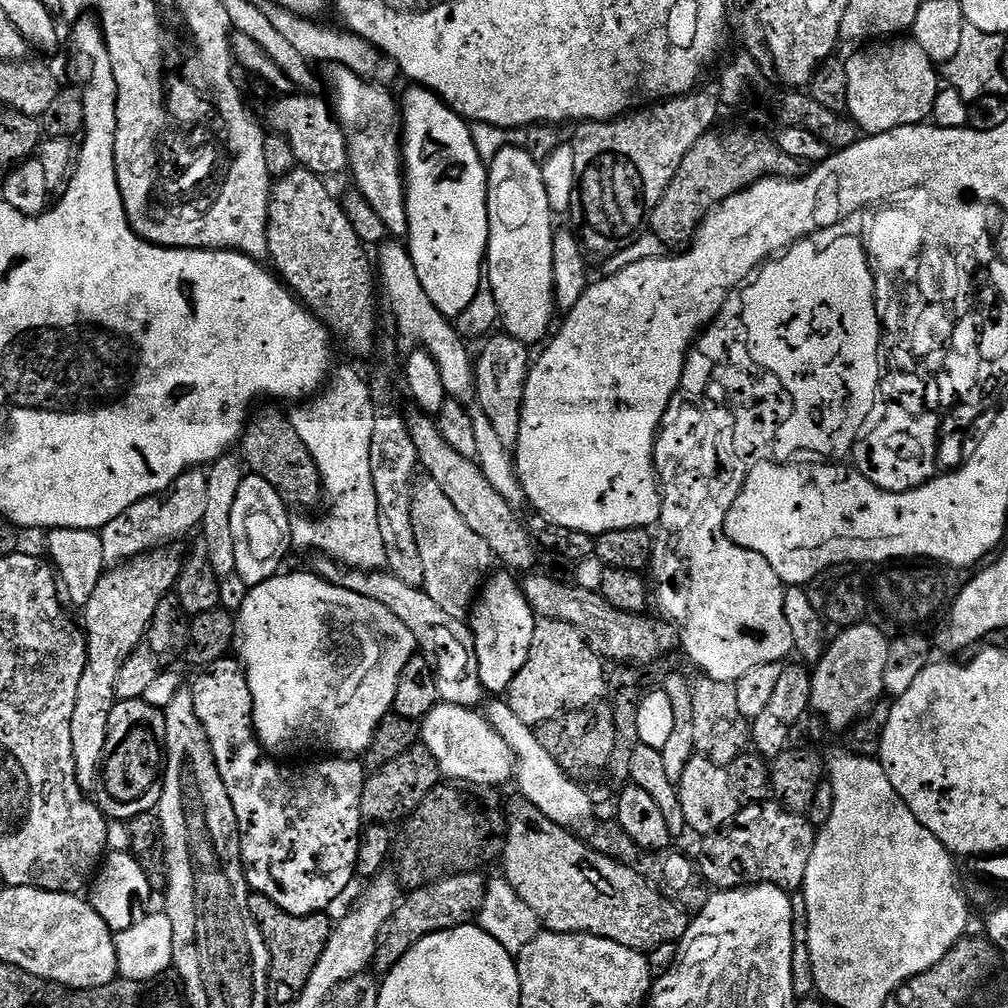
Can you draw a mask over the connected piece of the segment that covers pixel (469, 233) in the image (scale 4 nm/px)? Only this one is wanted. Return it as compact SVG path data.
M419 86L402 96L403 123L412 127L412 144L416 152L403 153L403 169L406 173L409 230L406 237L408 253L412 255L422 290L426 290L430 302L438 306L447 320L455 321L482 291L486 280L488 254L488 174L489 165L480 156L469 121L459 112L448 107L434 92Z

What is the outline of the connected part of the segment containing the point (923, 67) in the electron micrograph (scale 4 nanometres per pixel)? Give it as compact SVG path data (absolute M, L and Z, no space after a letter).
M892 38L881 44L884 45L869 60L861 62L860 68L852 66L848 69L846 112L856 121L861 133L870 136L877 136L902 126L925 123L932 115L936 95L940 93L942 87L942 76L937 65L933 64L926 50L922 50L922 46L918 46L915 40Z

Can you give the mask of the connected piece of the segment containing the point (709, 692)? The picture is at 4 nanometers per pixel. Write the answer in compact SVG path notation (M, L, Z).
M703 674L693 675L691 682L690 698L694 702L694 746L697 753L705 756L710 762L727 766L745 752L750 744L750 722L744 717L742 710L738 710L736 685L718 682Z

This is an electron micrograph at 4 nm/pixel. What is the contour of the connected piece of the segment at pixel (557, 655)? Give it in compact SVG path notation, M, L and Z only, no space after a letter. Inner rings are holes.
M540 620L526 666L510 682L506 699L522 722L539 726L567 712L581 712L606 696L605 661L601 660L576 628L557 620Z

